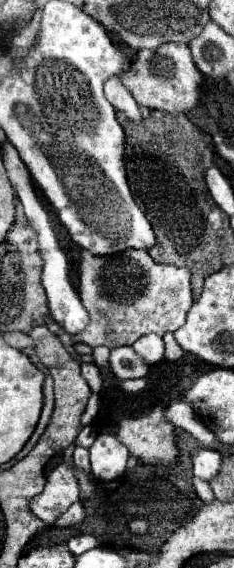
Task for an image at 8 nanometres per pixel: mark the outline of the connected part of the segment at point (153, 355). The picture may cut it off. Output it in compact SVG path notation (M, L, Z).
M155 333L144 335L143 339L139 339L133 347L137 349L137 353L141 357L145 357L145 361L149 365L155 365L155 363L159 363L164 358L165 347L163 338Z

